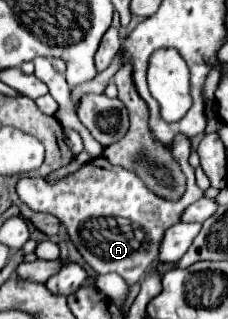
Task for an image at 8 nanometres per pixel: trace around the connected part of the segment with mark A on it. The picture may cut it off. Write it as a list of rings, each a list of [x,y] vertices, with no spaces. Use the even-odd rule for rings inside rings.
[[[178,138],[172,156],[186,174],[186,192],[174,202],[156,196],[136,172],[114,166],[104,156],[88,160],[80,170],[52,186],[46,184],[44,178],[22,176],[18,180],[18,196],[32,210],[50,212],[60,218],[76,250],[98,274],[116,272],[126,280],[126,284],[134,284],[158,258],[158,242],[162,240],[164,230],[174,222],[180,222],[182,210],[204,196],[196,186],[194,168],[188,164],[190,140]]]

